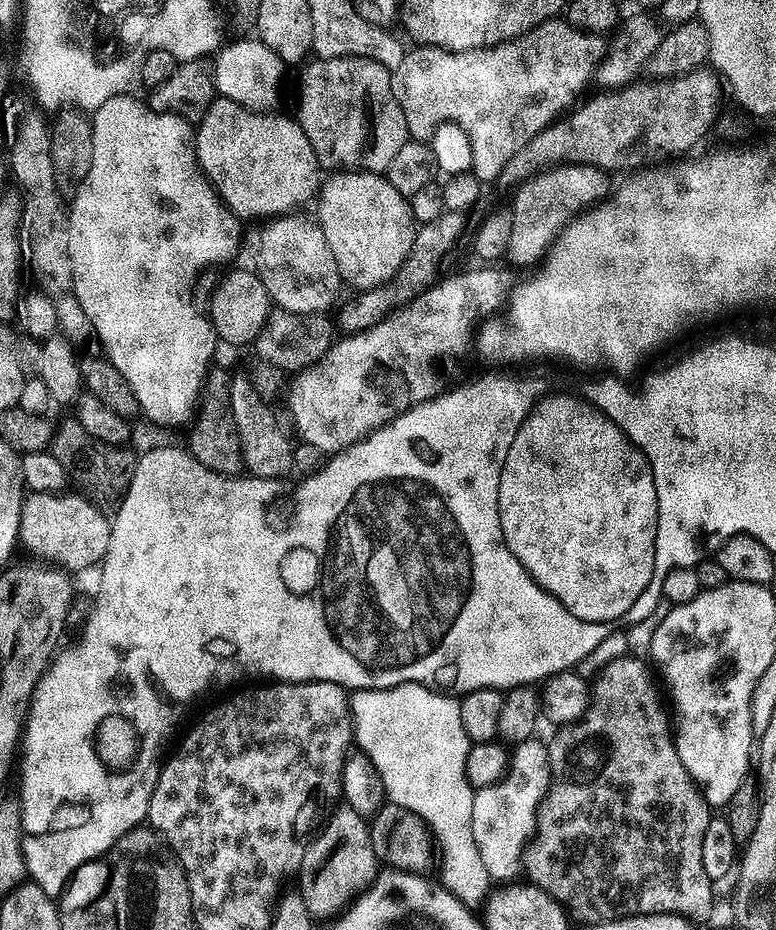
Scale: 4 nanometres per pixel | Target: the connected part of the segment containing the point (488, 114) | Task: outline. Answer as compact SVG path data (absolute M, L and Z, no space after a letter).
M553 18L518 38L489 48L452 52L449 48L409 47L402 62L391 69L392 89L398 106L402 106L402 114L406 114L409 137L427 141L439 124L453 120L470 138L474 150L471 172L482 182L496 182L502 174L502 166L506 166L522 146L529 144L543 128L549 127L581 99L580 91L591 80L593 83L596 67L605 51L603 35L583 32L567 19Z

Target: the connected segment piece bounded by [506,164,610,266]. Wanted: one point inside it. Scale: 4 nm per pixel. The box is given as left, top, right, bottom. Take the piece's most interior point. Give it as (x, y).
(544, 204)

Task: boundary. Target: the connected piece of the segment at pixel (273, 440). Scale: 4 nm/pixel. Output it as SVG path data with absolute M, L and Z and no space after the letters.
M236 374L232 376L230 406L234 414L236 429L240 435L240 449L244 459L244 468L251 475L260 476L263 480L278 480L287 477L287 472L293 471L293 441L288 441L283 426L276 421L276 416L272 413L273 405L259 397L247 375L238 376Z

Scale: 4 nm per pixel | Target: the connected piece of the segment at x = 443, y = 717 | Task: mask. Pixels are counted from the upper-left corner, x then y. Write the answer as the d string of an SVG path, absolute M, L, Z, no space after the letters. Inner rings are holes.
M399 684L393 688L361 688L353 691L350 707L353 725L359 728L354 736L355 743L359 751L378 766L378 774L382 774L385 797L391 803L418 814L428 823L439 848L439 883L443 884L447 892L456 895L463 904L479 905L490 891L490 877L486 865L482 863L482 854L478 854L478 842L474 842L474 790L466 778L466 754L470 741L462 726L459 699L424 684ZM384 728L396 728L396 736L391 736ZM392 752L404 752L408 760L388 760ZM432 755L436 755L436 760L428 760Z

